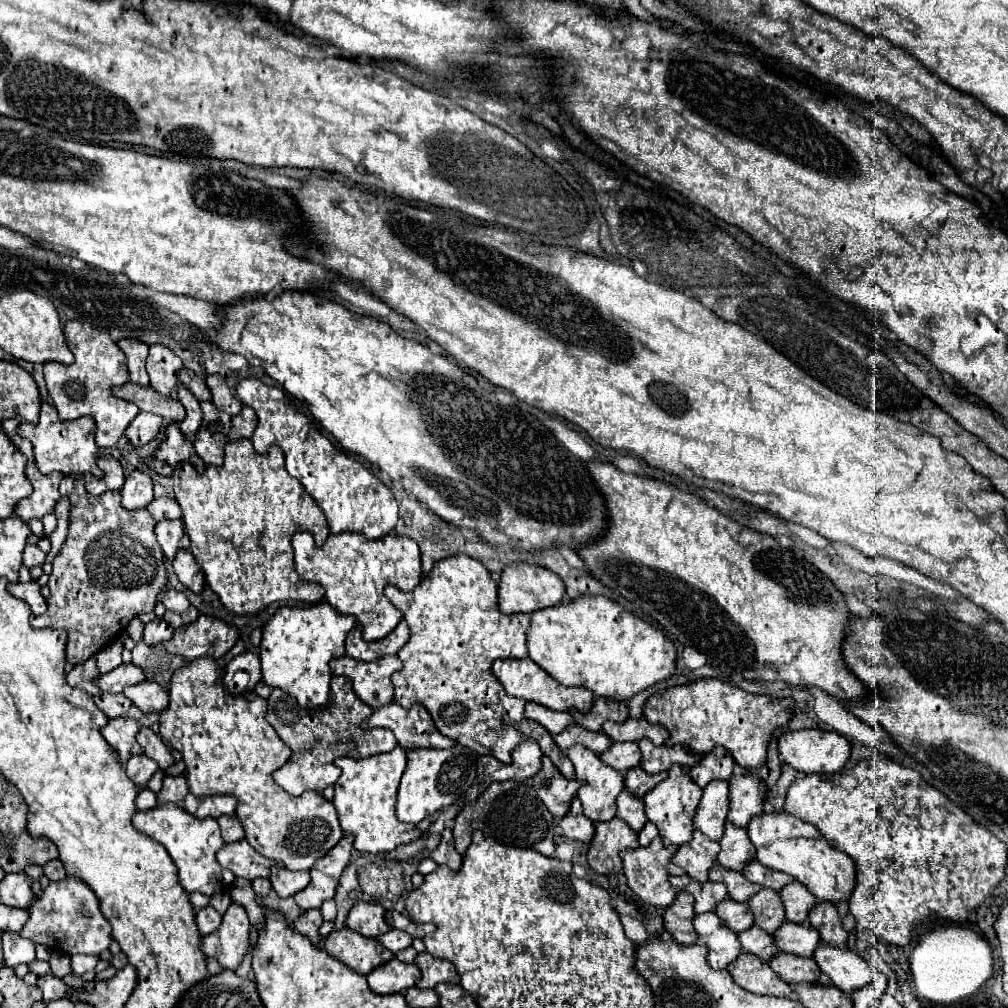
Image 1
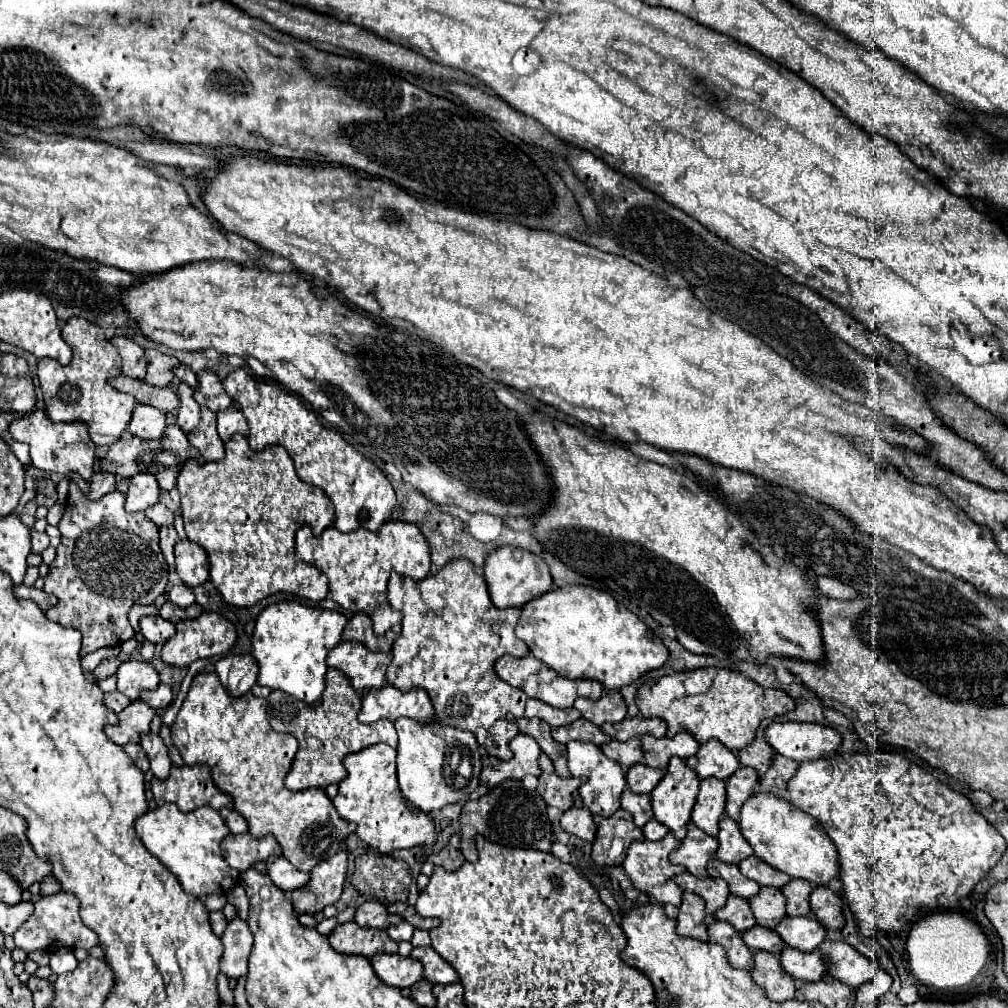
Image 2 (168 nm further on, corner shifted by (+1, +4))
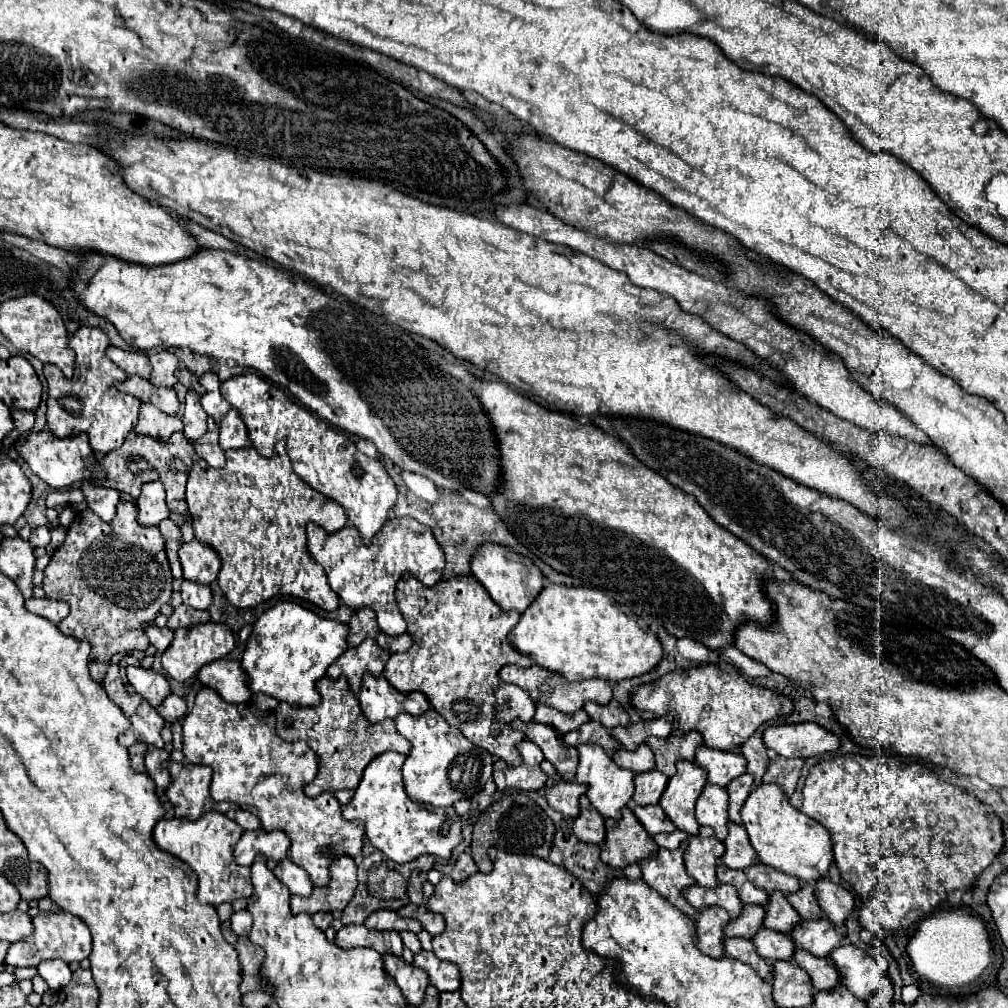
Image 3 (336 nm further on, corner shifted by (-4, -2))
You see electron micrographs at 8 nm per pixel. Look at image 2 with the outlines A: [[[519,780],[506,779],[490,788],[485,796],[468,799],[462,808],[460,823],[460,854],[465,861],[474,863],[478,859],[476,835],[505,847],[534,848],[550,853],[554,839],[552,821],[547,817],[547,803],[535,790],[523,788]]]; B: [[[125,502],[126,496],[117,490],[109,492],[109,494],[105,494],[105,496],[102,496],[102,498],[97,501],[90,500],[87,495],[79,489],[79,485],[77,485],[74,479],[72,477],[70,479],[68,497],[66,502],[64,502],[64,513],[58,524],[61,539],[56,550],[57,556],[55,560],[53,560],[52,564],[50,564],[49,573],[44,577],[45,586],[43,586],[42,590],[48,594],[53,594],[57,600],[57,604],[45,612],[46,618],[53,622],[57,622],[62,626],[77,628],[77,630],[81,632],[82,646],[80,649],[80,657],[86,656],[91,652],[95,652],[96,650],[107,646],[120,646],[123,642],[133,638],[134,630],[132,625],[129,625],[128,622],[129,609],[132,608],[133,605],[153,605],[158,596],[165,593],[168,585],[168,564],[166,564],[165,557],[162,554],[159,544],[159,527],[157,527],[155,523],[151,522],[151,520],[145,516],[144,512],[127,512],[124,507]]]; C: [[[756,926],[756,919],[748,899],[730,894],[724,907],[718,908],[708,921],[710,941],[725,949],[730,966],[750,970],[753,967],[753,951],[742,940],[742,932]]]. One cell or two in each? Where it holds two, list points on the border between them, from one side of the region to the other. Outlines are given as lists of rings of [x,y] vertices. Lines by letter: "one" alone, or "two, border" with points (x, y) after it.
A: one
B: one
C: two, border (713, 918), (730, 923), (741, 933)

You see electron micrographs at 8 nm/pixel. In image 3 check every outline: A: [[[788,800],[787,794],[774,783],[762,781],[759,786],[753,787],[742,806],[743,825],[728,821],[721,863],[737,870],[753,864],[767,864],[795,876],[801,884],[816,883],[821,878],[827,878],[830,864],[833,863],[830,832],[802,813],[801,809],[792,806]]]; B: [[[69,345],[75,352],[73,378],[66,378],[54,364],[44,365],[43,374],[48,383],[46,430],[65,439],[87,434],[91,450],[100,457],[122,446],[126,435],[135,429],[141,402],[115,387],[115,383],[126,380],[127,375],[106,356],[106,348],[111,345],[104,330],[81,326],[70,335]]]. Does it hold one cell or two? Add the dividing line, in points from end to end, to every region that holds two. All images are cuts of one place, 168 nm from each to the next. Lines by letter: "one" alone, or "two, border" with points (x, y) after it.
A: two, border (743, 825), (747, 831), (749, 842), (761, 862)
B: one

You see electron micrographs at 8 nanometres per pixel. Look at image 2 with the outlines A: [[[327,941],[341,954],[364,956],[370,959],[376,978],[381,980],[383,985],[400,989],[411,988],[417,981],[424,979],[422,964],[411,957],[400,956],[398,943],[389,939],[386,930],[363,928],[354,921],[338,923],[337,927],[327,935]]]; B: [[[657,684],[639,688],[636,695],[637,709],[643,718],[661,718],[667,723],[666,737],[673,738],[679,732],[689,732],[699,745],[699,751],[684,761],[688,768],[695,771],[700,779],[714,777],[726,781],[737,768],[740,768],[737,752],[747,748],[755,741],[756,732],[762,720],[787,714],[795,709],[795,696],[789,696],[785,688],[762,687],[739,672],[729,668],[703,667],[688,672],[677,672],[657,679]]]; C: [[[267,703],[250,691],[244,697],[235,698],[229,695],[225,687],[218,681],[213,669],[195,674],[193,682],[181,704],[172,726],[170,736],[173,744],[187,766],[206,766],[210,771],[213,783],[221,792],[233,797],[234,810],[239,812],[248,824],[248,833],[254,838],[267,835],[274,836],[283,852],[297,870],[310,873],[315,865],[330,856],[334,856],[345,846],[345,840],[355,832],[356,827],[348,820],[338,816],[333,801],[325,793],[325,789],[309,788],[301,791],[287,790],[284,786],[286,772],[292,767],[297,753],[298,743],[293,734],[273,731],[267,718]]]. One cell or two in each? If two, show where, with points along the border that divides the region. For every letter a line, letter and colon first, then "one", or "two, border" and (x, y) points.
A: two, border (397, 953), (379, 951), (370, 959)
B: two, border (700, 745), (714, 737), (736, 752)
C: one

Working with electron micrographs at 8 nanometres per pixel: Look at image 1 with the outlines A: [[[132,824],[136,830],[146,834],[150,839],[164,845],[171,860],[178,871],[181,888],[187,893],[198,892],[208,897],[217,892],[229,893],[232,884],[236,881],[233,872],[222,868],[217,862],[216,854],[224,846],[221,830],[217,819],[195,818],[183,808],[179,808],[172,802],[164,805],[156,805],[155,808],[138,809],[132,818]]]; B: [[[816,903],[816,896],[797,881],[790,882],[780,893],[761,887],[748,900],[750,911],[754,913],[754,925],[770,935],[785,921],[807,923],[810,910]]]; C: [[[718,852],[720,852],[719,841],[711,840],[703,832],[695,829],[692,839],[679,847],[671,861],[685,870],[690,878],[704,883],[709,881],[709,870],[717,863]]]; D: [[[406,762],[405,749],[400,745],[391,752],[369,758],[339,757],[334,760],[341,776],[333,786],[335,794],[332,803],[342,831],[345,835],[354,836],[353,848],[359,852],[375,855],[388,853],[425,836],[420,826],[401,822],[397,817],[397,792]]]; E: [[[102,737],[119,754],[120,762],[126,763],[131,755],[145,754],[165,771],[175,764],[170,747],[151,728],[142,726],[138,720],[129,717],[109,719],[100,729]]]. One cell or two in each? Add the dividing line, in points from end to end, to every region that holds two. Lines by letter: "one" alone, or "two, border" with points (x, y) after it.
A: one
B: two, border (779, 893), (783, 907), (786, 920)
C: one
D: one
E: two, border (142, 726), (137, 731), (135, 739), (143, 752)

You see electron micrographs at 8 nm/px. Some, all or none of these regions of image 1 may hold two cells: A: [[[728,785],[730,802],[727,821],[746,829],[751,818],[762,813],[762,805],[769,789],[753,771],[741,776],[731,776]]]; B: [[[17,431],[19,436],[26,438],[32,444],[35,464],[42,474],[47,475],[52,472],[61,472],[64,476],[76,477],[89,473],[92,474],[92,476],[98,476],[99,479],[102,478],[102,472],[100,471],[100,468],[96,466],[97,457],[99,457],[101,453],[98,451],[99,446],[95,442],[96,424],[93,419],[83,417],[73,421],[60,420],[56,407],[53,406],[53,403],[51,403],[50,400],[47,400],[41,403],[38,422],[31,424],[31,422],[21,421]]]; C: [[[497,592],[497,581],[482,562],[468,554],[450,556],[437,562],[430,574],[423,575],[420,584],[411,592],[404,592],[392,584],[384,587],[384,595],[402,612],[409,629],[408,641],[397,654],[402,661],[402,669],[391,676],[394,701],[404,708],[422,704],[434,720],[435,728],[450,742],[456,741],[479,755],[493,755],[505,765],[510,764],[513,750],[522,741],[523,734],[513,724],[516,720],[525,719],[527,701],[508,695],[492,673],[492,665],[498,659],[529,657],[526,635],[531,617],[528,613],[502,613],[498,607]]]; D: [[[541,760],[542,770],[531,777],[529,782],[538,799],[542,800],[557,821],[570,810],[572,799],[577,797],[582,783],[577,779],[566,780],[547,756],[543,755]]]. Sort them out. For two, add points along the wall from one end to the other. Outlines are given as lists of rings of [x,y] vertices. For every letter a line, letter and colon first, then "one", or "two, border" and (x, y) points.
A: one
B: one
C: one
D: one

